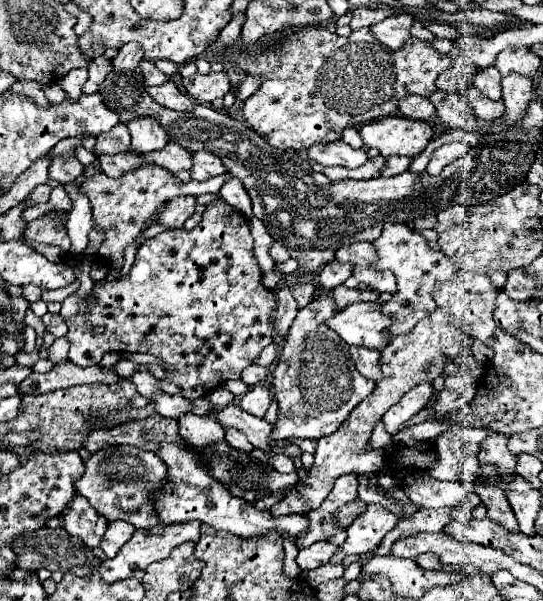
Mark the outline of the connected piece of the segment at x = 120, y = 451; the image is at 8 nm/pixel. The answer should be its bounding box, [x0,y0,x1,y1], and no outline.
[76,446,168,532]

